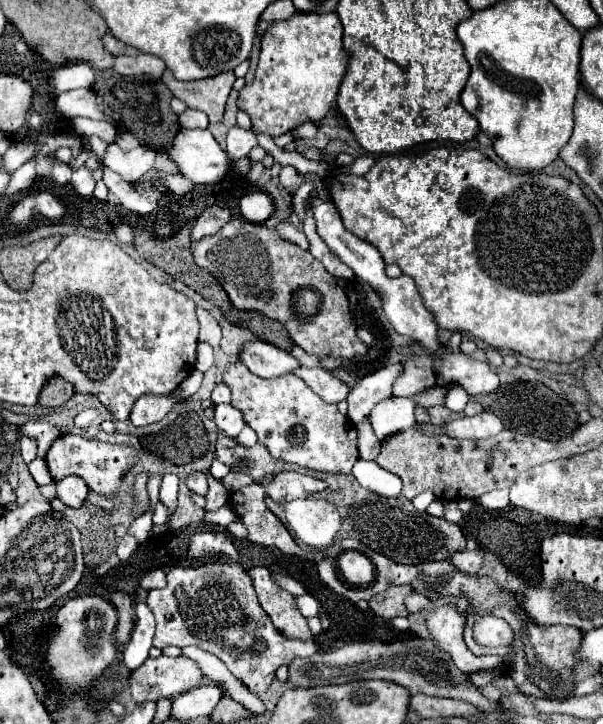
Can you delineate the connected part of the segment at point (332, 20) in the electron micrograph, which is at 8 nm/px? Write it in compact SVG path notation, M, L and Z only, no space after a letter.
M296 12L292 18L276 22L262 38L260 60L254 72L254 80L250 86L244 86L238 92L238 108L244 110L252 120L252 132L266 134L270 138L282 136L306 120L320 122L324 120L336 106L336 96L340 90L340 82L344 78L348 66L348 56L342 44L342 22L336 12L328 14L302 14Z

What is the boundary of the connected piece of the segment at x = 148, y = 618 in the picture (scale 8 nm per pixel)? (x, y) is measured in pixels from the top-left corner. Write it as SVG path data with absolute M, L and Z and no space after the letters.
M145 602L135 603L134 609L136 622L134 622L134 628L132 628L130 642L124 648L124 664L130 670L136 670L148 658L148 650L152 648L152 636L154 636L154 630L156 630L154 614Z

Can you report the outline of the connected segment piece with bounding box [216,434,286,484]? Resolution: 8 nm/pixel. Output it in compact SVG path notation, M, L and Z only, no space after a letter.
M220 434L216 442L216 458L224 462L230 470L250 474L258 484L268 484L276 474L286 470L286 464L272 458L262 444L244 450L224 434Z

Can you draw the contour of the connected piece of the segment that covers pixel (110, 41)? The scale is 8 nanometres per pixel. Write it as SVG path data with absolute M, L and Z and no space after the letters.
M110 32L104 36L104 48L110 52L110 54L114 54L114 56L136 56L136 54L140 54L136 48L132 48L132 46L126 46L126 44L122 44L120 40L116 40Z

